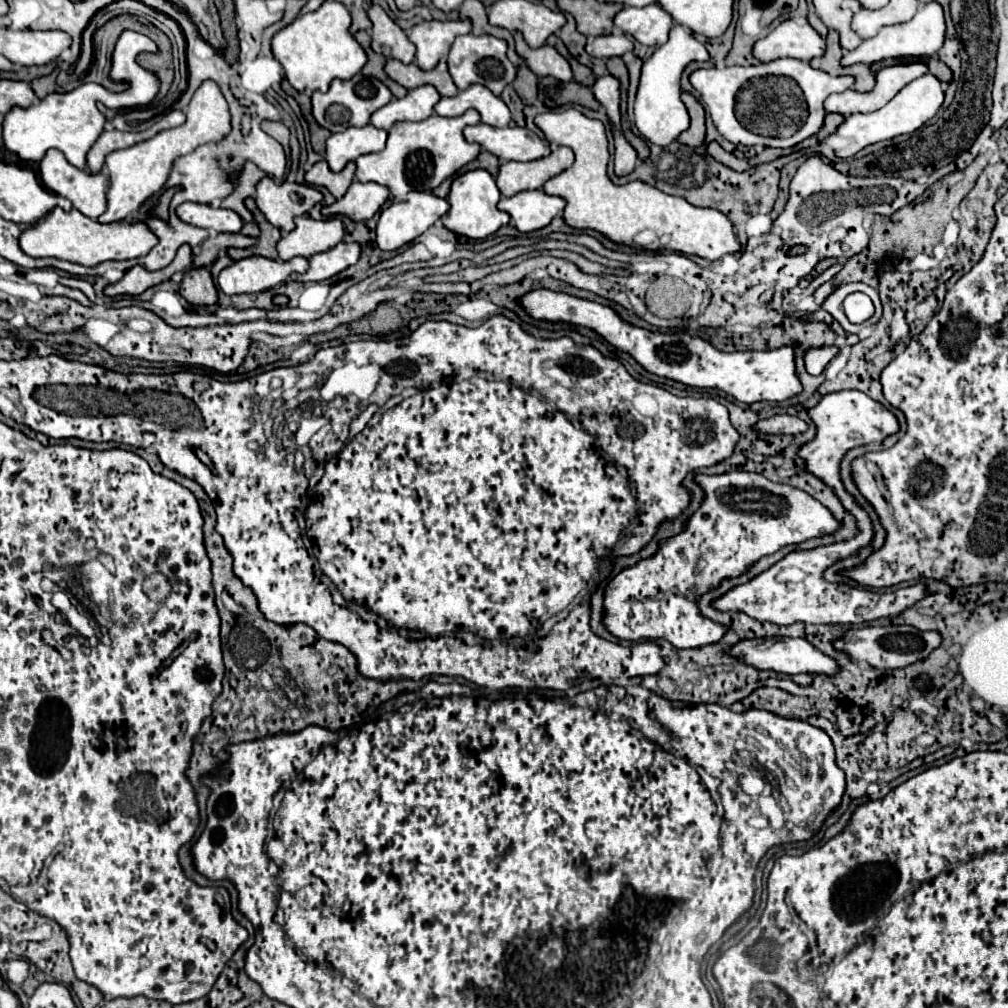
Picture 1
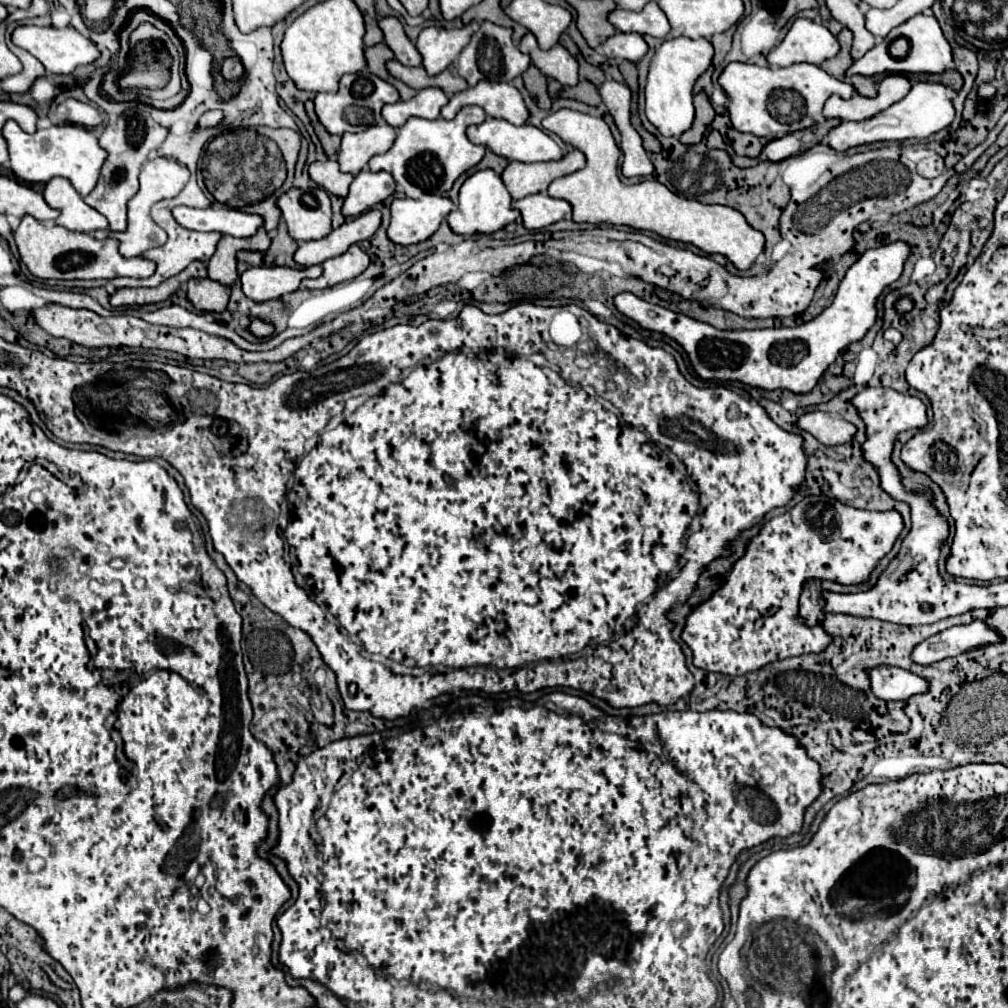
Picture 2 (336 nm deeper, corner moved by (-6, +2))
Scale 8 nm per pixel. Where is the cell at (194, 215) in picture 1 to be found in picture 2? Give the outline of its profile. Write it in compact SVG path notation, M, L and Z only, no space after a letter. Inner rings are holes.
M175 207L173 217L185 227L193 231L219 231L231 237L251 237L263 225L259 215L251 215L245 211L229 209L229 207Z

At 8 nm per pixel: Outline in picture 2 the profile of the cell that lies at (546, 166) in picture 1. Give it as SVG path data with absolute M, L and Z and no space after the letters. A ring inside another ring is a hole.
M571 149L559 161L545 163L521 163L511 161L503 171L503 183L513 199L523 199L531 193L547 193L553 179L565 177L585 167L585 155L579 149Z

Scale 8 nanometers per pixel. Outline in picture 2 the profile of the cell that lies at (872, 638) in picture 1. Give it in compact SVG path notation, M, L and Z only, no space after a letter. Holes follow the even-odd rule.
M973 621L969 625L959 625L945 629L923 643L915 645L911 651L911 661L919 665L931 665L947 657L955 657L975 647L983 647L987 643L997 643L1001 637L989 629L983 621Z

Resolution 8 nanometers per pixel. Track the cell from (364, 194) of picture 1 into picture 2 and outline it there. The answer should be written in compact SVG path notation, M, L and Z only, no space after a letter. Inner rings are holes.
M361 171L349 187L349 195L345 197L343 203L343 215L357 217L363 211L371 209L373 205L391 197L393 193L395 193L395 179L387 171L379 173Z

